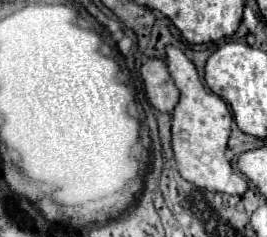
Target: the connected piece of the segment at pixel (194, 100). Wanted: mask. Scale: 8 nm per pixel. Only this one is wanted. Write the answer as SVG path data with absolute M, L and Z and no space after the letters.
M173 45L165 47L167 53L167 69L177 85L177 89L181 91L181 99L177 103L177 107L173 109L173 153L175 153L175 161L177 161L177 169L181 173L183 179L187 179L189 183L207 189L207 191L219 191L219 193L229 193L229 195L241 195L247 191L247 181L243 179L243 175L235 173L231 163L225 157L227 151L227 139L231 133L231 113L225 105L225 101L221 97L217 97L213 91L209 91L199 75L195 65L185 57L185 53Z

